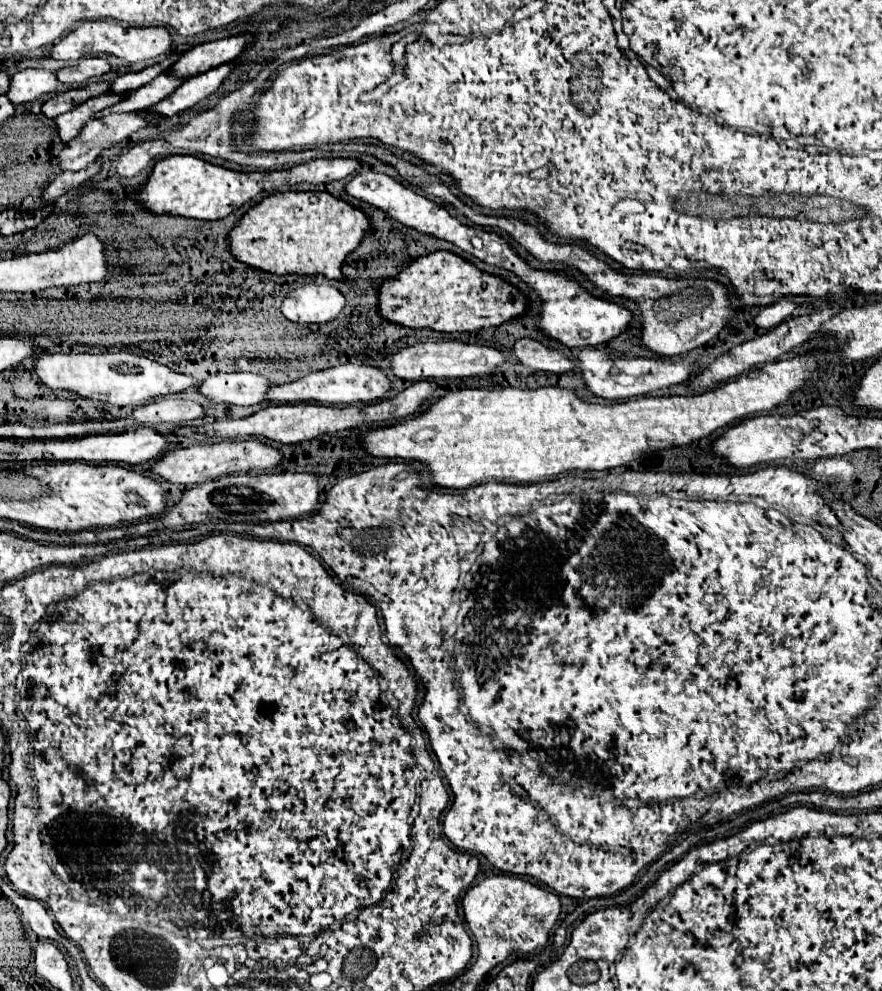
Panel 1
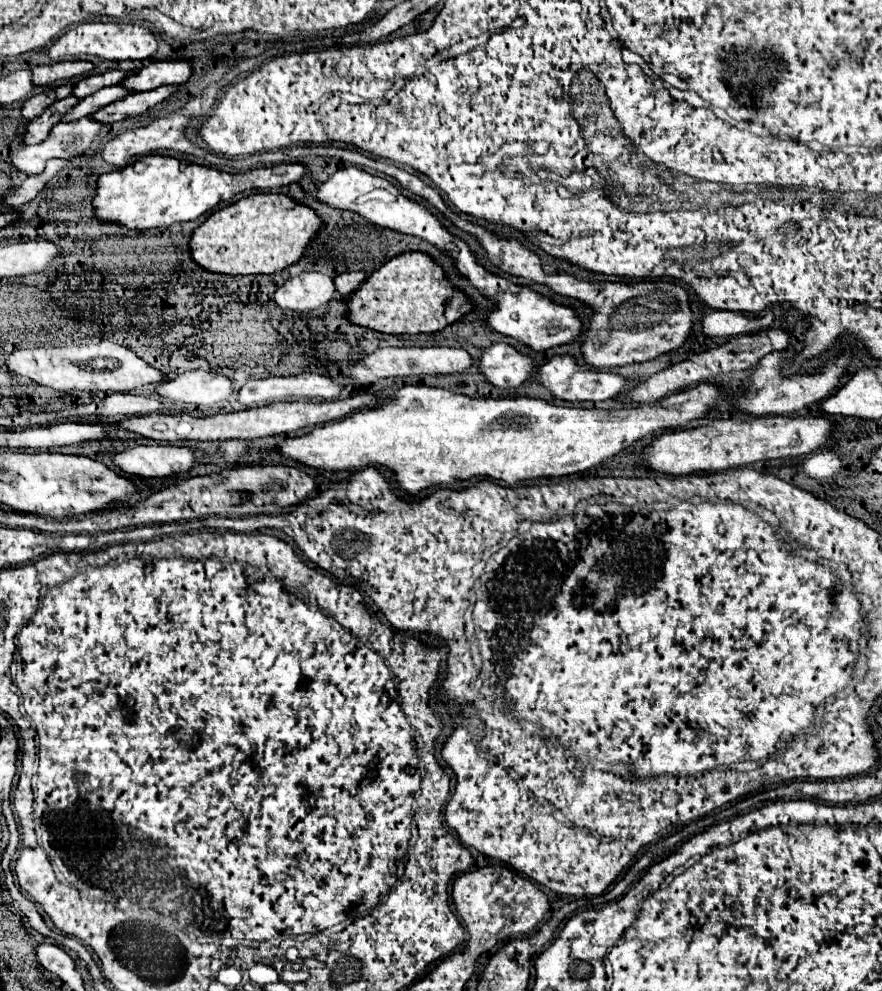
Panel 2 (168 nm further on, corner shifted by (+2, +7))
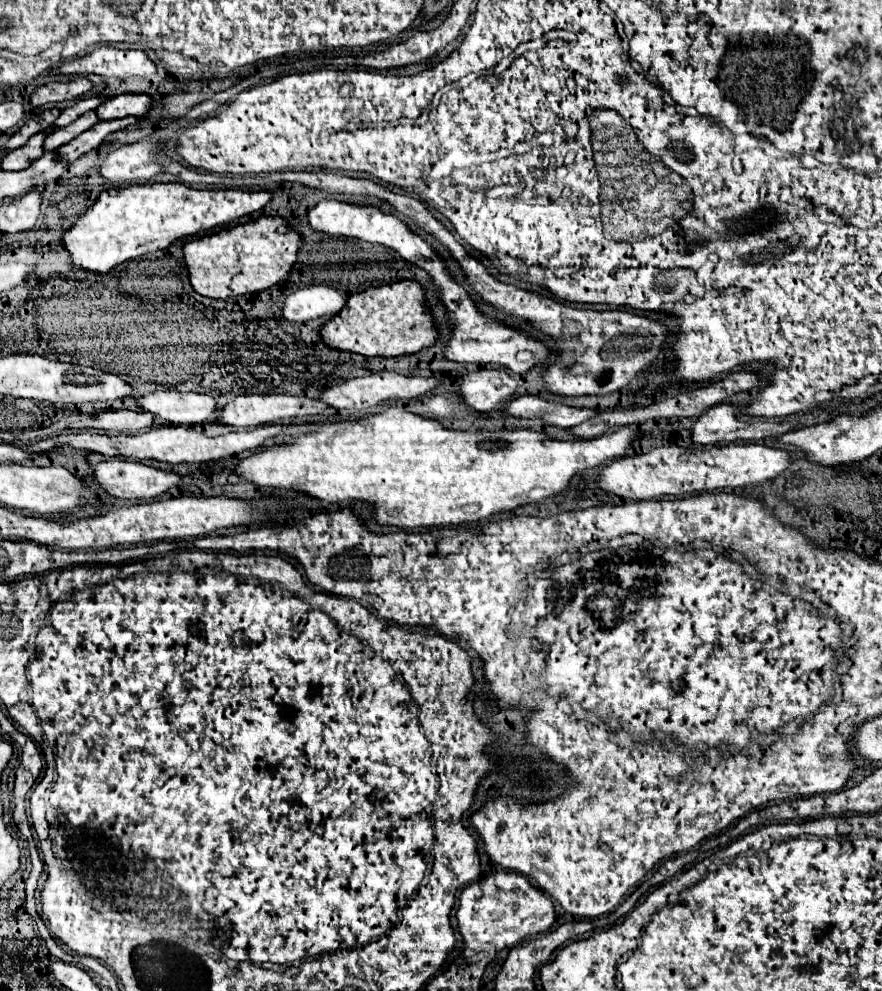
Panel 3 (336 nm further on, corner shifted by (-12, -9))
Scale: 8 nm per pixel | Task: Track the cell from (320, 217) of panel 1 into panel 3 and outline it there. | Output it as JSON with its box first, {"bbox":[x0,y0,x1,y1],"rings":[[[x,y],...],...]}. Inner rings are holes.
{"bbox":[183,216,301,300],"rings":[[[261,216],[255,222],[225,228],[183,246],[183,260],[193,290],[207,298],[225,300],[229,296],[259,292],[285,280],[297,262],[301,236],[279,216]]]}

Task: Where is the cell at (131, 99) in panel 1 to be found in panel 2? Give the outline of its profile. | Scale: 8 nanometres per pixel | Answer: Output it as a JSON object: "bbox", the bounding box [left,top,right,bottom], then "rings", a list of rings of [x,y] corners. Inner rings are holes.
{"bbox":[63,84,131,122],"rings":[[[121,84],[103,88],[103,90],[99,90],[99,92],[91,94],[91,96],[87,96],[87,98],[83,98],[73,110],[69,110],[69,112],[65,114],[63,120],[65,120],[65,122],[69,122],[69,120],[79,120],[79,118],[89,116],[89,114],[97,112],[99,108],[103,108],[103,106],[115,102],[115,100],[123,100],[123,98],[129,96],[129,94],[131,94],[131,92],[129,92],[125,86],[121,86]]]}

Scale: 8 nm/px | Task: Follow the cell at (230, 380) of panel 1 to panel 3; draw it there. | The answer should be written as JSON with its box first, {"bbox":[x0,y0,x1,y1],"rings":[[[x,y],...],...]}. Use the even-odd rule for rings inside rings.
{"bbox":[135,390,215,426],"rings":[[[157,390],[143,394],[135,398],[135,404],[151,412],[153,416],[161,418],[169,424],[187,424],[195,426],[205,422],[209,416],[215,418],[215,400],[207,394],[195,394],[195,392],[177,392],[177,390]]]}

